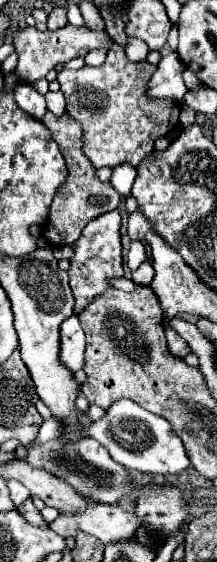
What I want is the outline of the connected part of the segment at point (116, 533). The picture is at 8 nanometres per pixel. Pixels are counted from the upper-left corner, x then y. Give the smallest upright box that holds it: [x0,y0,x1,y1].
[50,502,142,544]

